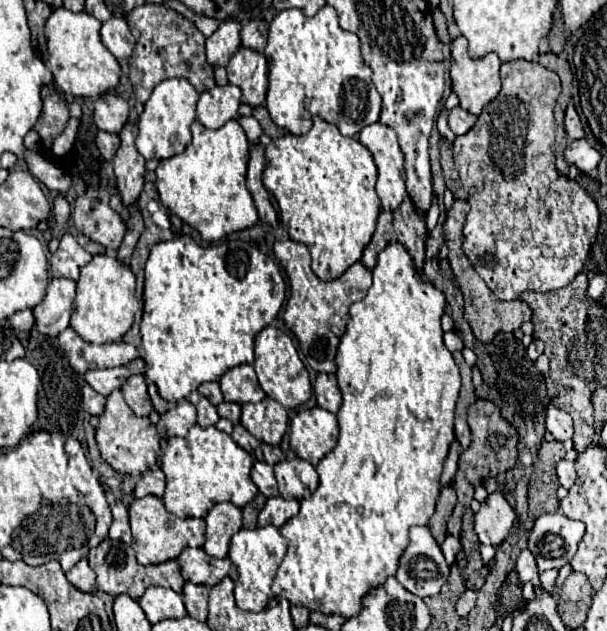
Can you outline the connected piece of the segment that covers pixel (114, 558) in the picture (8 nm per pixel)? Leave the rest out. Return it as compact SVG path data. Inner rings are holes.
M106 538L98 548L92 548L92 550L90 550L88 562L90 562L92 570L96 572L98 590L108 592L108 594L112 594L112 596L128 594L130 598L138 600L148 586L164 586L164 588L172 588L172 590L176 590L176 592L182 592L184 578L182 578L182 574L180 574L180 566L178 566L176 560L168 560L168 562L152 564L152 566L140 566L140 564L136 562L136 556L134 556L132 546L128 546L128 544L120 542L120 540L110 540L110 538Z

